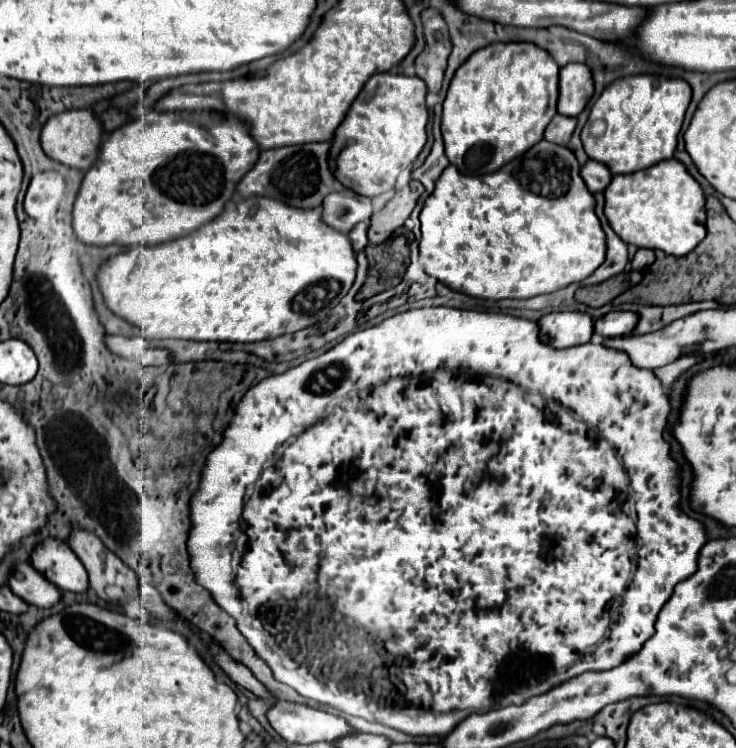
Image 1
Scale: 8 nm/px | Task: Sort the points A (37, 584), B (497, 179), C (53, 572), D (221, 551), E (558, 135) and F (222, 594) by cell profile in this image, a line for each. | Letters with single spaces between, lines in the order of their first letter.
A
B
C
D F
E

